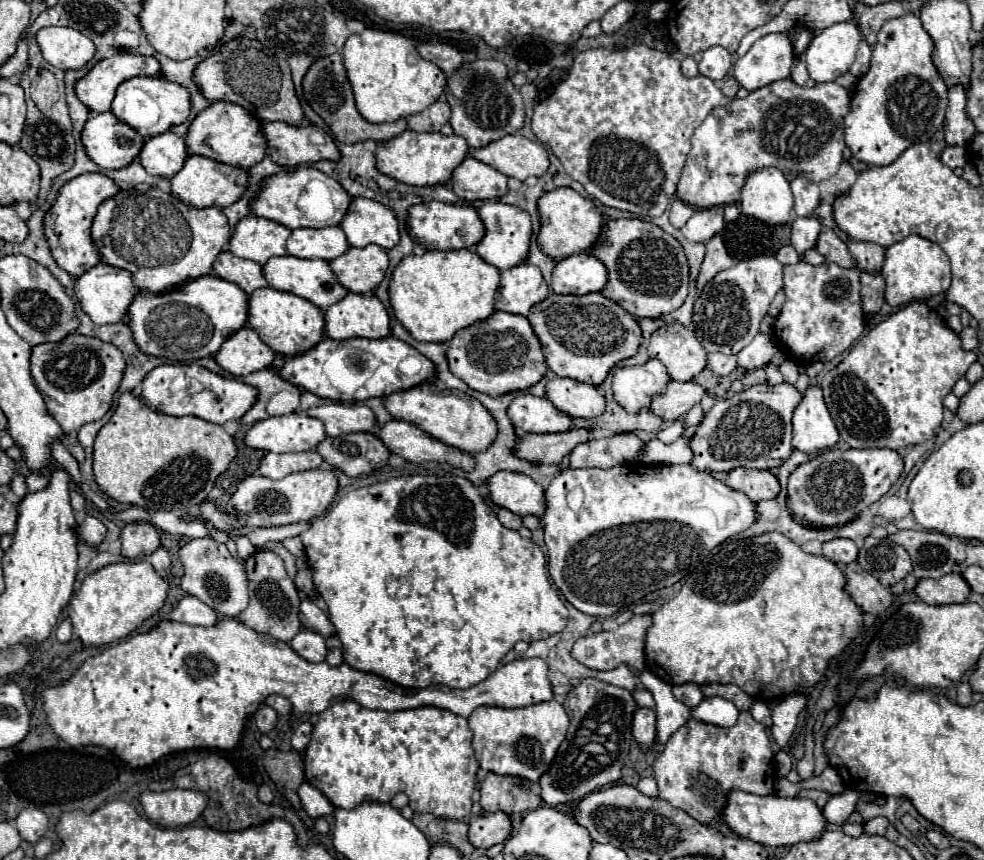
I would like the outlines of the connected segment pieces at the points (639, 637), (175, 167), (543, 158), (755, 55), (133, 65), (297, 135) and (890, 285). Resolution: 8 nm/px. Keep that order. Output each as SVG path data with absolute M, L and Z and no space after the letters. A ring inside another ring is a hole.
M634 615L628 623L620 625L614 633L612 631L602 631L596 635L586 635L576 641L572 649L572 657L580 661L582 665L598 671L610 671L618 665L628 665L634 667L636 671L644 671L644 641L646 641L646 631L650 629L652 615Z
M166 131L162 135L146 139L138 159L150 175L170 179L184 167L184 161L188 159L188 151L180 135Z
M506 135L482 149L470 149L470 155L502 171L506 177L516 177L520 181L542 177L550 167L546 147L522 135Z
M784 33L760 37L734 65L734 77L746 91L756 91L790 77L794 63L792 43Z
M118 51L116 55L96 63L90 69L90 73L76 83L76 95L90 111L102 113L102 111L110 109L110 103L114 101L114 91L118 89L120 83L124 83L132 77L156 77L156 75L160 75L160 63L154 57L144 57L138 53L134 55L130 51Z
M280 121L264 123L264 137L268 143L268 153L274 163L282 167L296 167L300 163L316 163L322 159L338 161L342 155L334 139L326 139L326 145L312 145L308 141L308 127L292 127Z
M908 235L904 241L898 241L886 249L882 277L886 279L886 303L892 307L904 307L908 303L944 293L950 287L950 261L936 243L918 235Z

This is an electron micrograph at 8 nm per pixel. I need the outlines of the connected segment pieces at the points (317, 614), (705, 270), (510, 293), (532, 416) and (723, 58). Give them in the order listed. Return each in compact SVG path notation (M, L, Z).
M302 599L300 601L300 623L304 627L304 624L309 629L316 629L324 635L330 635L334 633L334 627L332 623L326 619L326 615L312 603L312 599Z
M714 235L704 245L706 245L706 257L704 257L704 263L698 275L698 289L702 289L718 271L734 265L734 259L730 257L722 235Z
M522 263L520 267L502 271L500 289L496 295L496 309L506 313L528 315L530 309L546 297L548 285L538 267Z
M530 393L518 395L510 403L508 417L524 433L562 433L574 429L572 417L558 411L546 397L534 397Z
M710 47L702 53L702 59L698 63L698 69L704 77L712 81L720 81L728 75L732 67L732 57L724 47Z

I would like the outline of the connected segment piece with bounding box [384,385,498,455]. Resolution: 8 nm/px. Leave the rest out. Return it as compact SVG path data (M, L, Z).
M420 385L384 397L384 405L396 419L414 423L434 439L472 455L474 451L486 451L494 441L494 435L498 435L498 425L490 419L490 411L486 411L478 399L464 395L462 391L440 391L436 385Z

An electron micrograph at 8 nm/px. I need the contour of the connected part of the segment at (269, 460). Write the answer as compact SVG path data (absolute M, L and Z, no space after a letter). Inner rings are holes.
M302 451L302 453L266 453L260 463L260 475L270 479L282 479L296 471L318 469L322 465L322 455L316 451Z

